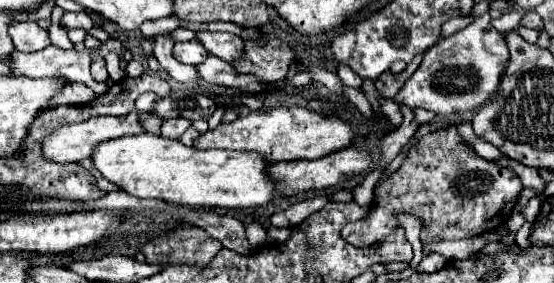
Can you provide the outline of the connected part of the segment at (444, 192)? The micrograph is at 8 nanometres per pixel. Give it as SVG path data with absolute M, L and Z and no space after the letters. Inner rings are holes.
M449 126L439 132L431 132L423 136L407 154L399 170L395 170L391 176L385 176L375 186L375 200L371 204L369 214L353 224L347 224L341 230L341 236L353 244L353 246L371 246L381 240L385 240L393 230L399 228L397 214L411 214L421 222L421 242L429 244L435 240L461 240L461 238L473 238L487 234L491 230L497 230L505 226L517 196L521 192L521 180L507 168L499 168L493 162L477 156L471 148L461 144L461 138L457 134L455 126Z

